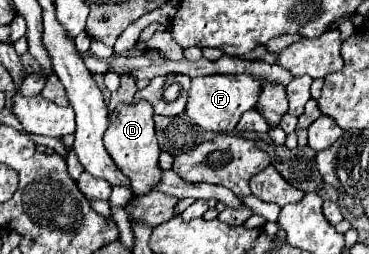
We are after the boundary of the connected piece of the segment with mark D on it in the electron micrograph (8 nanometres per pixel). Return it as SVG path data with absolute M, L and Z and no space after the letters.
M146 99L120 103L112 113L108 113L108 129L104 133L104 145L114 163L132 181L132 191L136 195L152 191L152 185L160 181L160 167L158 167L160 147L154 131L154 109Z

